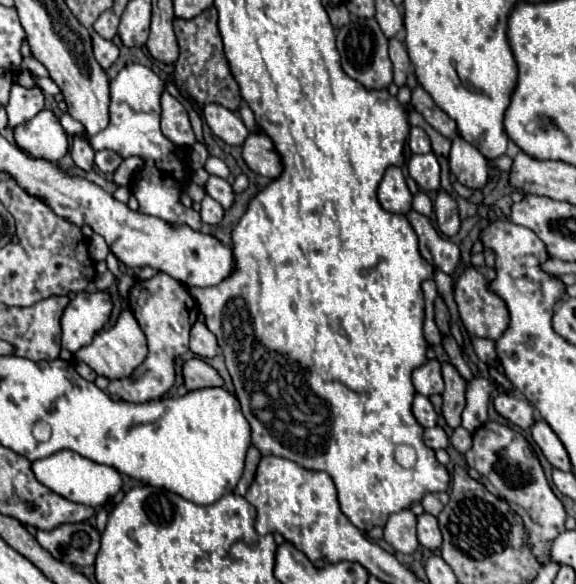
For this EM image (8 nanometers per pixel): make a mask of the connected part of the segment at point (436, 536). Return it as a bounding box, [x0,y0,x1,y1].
[418,514,442,550]

